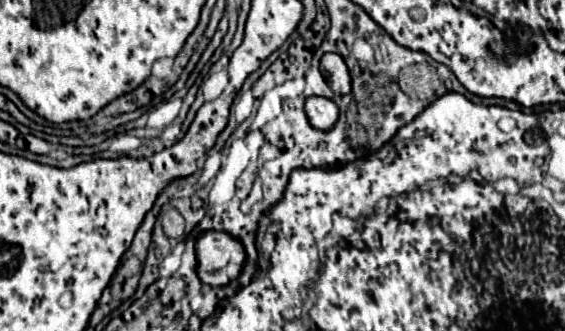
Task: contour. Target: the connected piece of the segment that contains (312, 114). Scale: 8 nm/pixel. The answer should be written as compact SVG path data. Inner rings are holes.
M309 96L305 100L305 112L317 130L329 130L339 116L337 104L319 96Z

